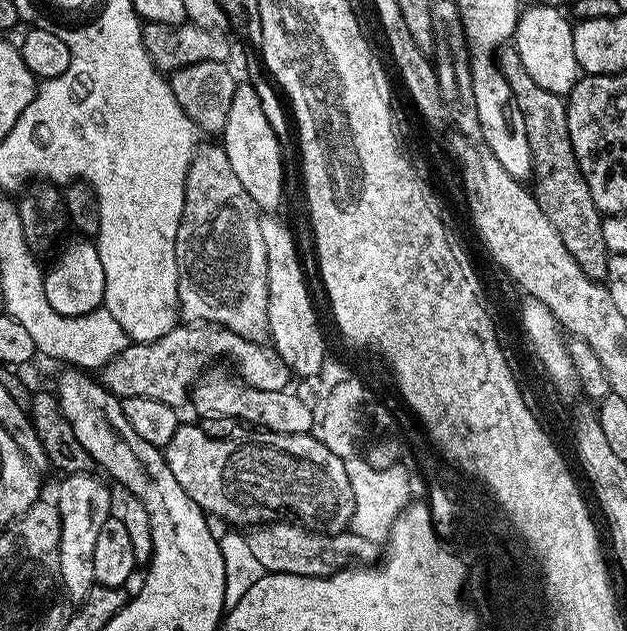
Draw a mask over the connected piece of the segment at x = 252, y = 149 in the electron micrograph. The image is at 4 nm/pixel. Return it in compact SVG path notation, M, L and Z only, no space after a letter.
M248 83L238 84L234 91L227 121L221 134L221 147L232 164L237 179L263 213L273 213L283 197L283 143L267 122L259 96Z

